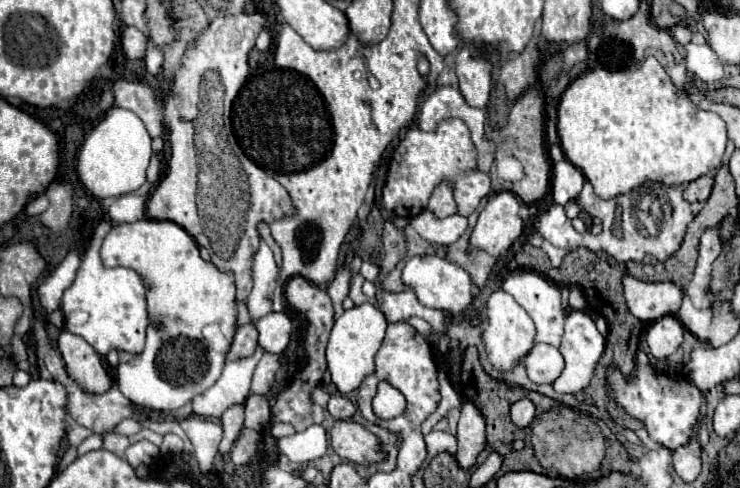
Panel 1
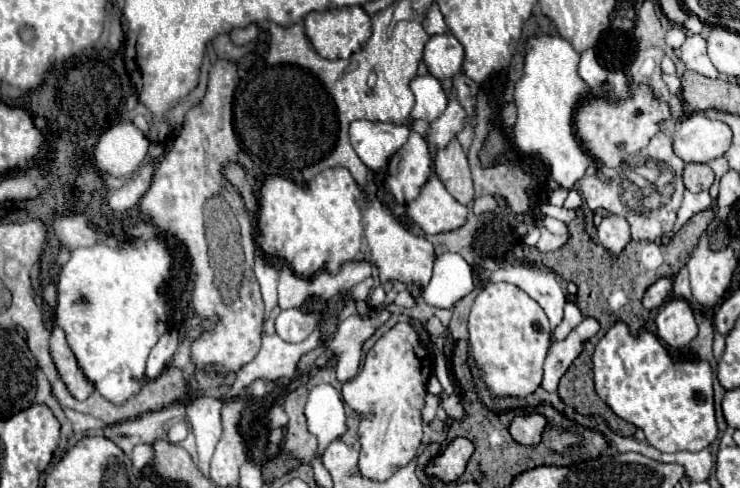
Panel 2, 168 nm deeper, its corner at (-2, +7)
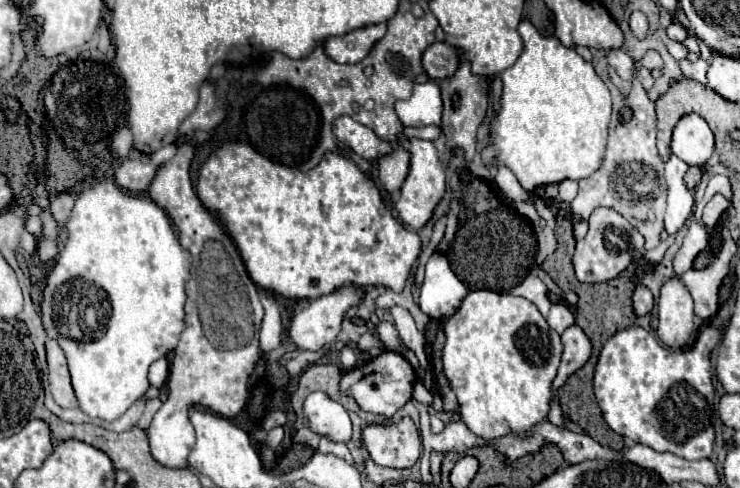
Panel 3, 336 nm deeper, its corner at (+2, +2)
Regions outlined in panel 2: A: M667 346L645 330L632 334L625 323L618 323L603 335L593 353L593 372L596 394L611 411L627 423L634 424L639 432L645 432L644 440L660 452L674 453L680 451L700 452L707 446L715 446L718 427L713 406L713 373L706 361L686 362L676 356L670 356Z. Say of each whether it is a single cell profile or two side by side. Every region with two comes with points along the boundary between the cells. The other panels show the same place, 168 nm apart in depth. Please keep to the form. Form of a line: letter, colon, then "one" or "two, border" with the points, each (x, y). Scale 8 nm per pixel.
A: one

